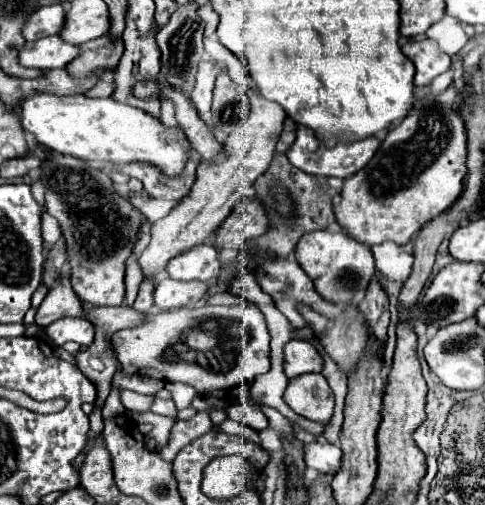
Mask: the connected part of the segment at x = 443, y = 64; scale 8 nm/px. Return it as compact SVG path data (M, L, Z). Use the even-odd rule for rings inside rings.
M410 39L402 53L414 63L416 67L416 85L430 85L438 75L450 69L450 57L440 49L440 45L432 39Z

